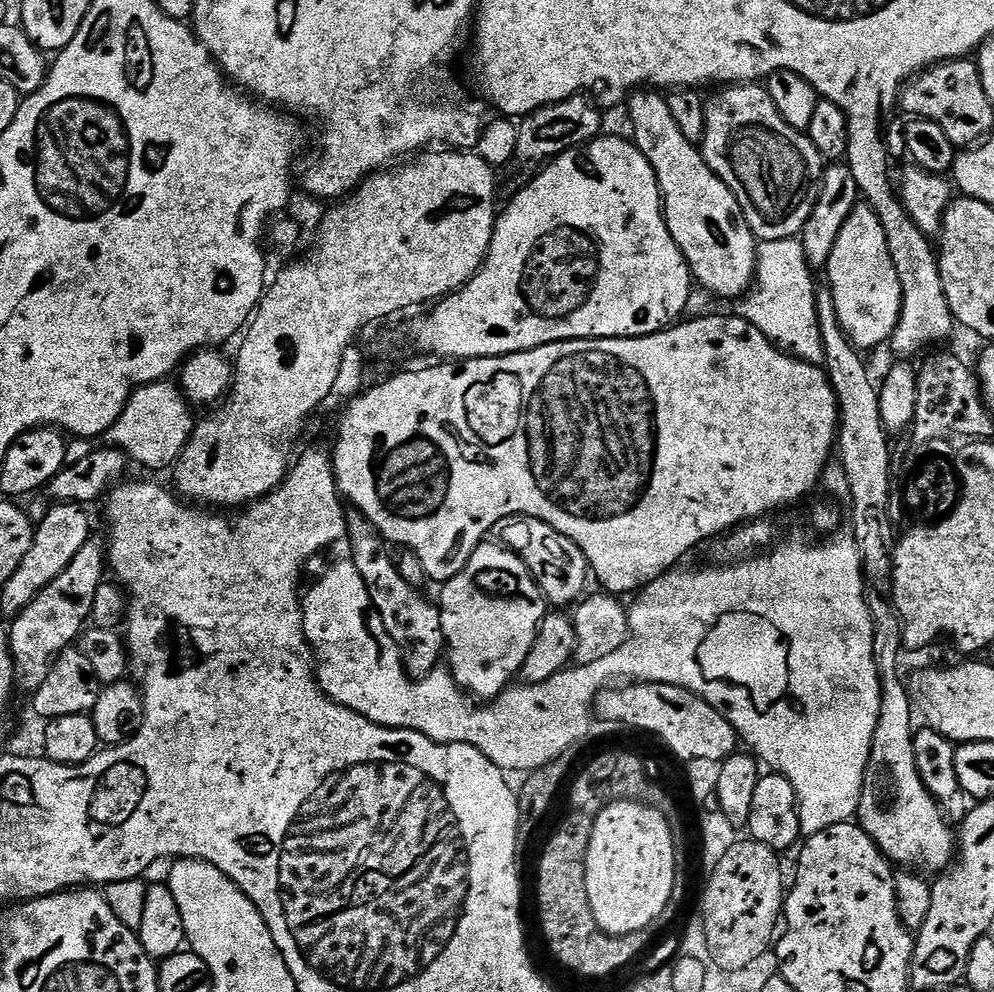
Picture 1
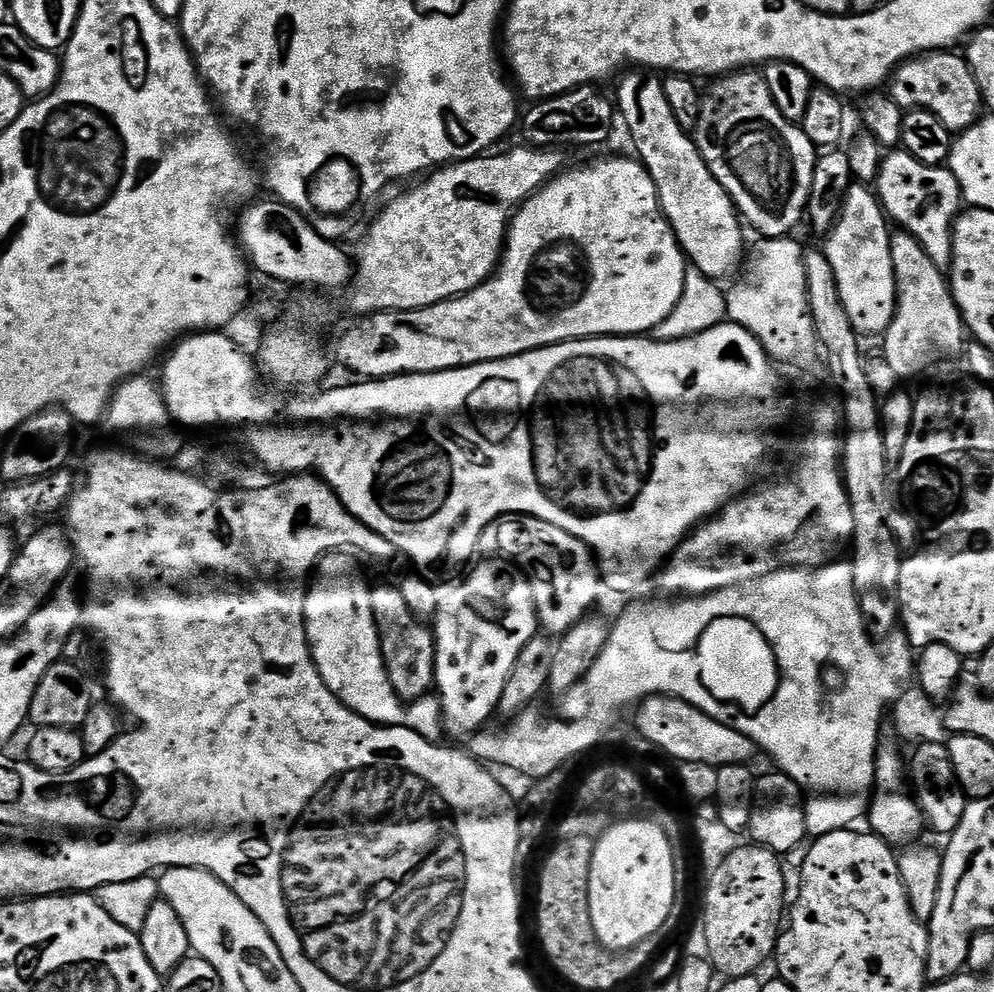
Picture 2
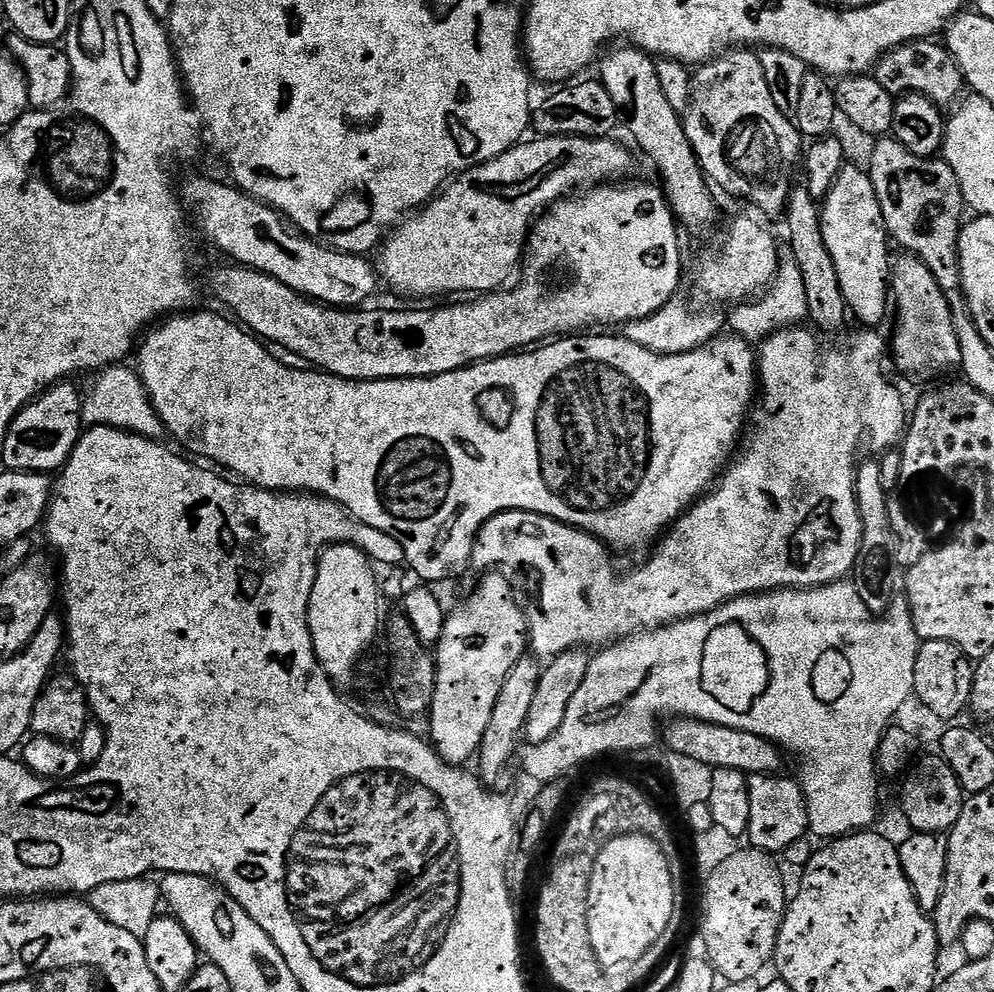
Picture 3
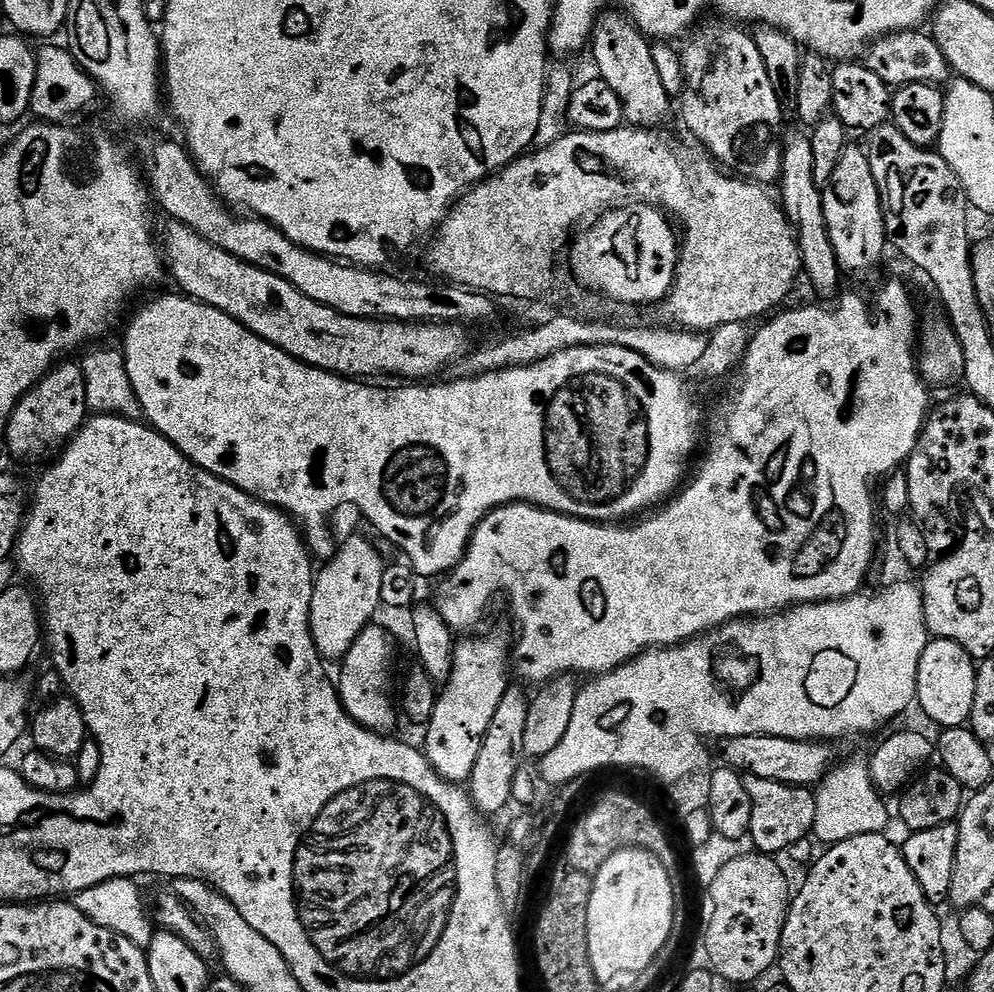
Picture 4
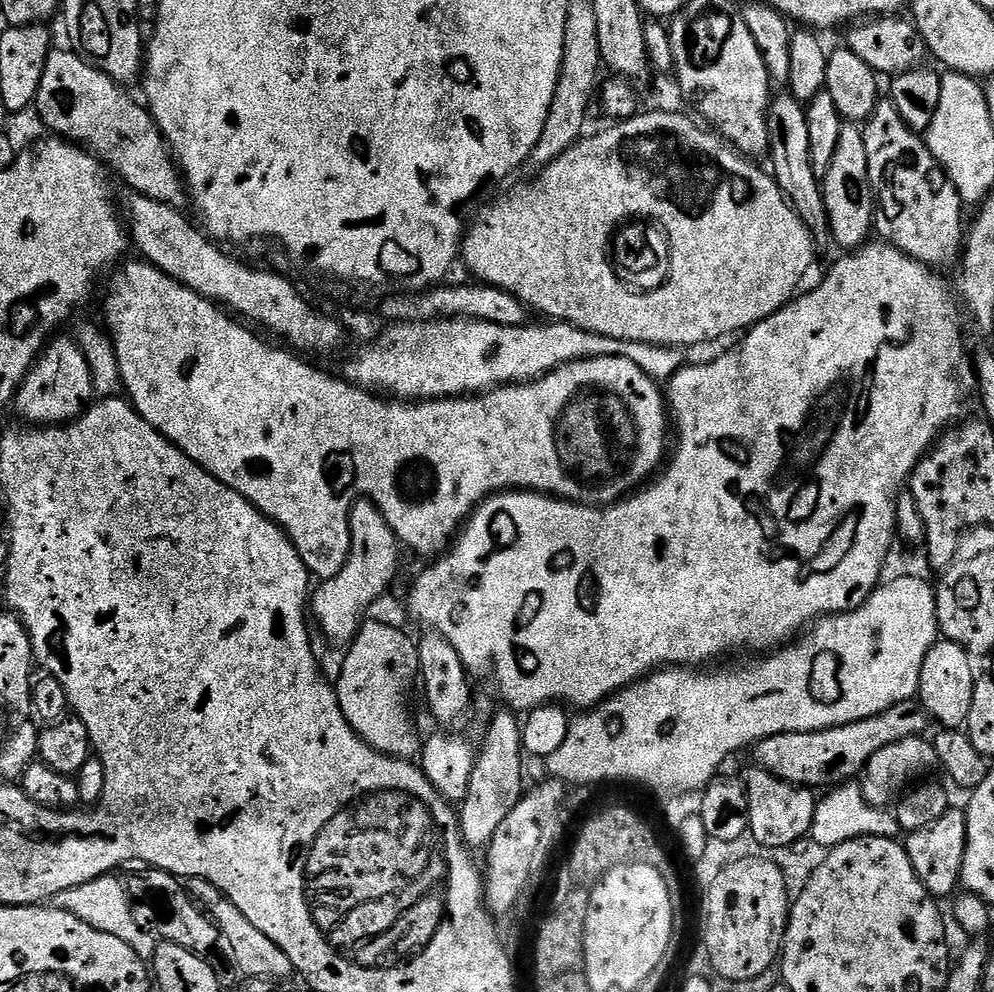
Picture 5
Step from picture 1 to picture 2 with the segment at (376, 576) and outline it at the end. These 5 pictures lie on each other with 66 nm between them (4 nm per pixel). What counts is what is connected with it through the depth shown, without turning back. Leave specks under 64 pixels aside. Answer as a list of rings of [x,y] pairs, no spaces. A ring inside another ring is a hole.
[[[375,585],[370,604],[374,610],[376,628],[379,630],[384,665],[387,666],[387,674],[395,693],[404,703],[420,700],[435,685],[436,641],[433,631],[423,621],[417,621],[406,603],[406,598],[395,585]]]

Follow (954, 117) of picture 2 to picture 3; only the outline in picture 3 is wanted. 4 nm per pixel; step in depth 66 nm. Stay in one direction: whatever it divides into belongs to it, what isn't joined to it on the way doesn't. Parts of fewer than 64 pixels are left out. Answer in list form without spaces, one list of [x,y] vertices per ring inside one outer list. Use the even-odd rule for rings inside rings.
[[[932,38],[911,40],[908,44],[900,44],[897,48],[891,48],[876,62],[874,77],[877,82],[881,83],[883,89],[895,98],[907,96],[909,92],[913,92],[930,98],[930,102],[938,106],[955,105],[966,88],[964,76],[960,72],[958,62],[954,62],[947,47],[943,43],[935,44],[936,42]]]

